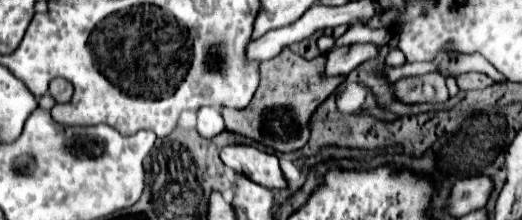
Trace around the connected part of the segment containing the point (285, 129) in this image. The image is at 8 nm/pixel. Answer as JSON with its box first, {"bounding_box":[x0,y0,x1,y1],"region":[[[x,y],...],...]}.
{"bounding_box":[222,48,346,150],"region":[[[284,48],[276,58],[260,64],[260,86],[246,108],[222,108],[226,128],[256,140],[266,150],[300,150],[310,136],[308,120],[312,112],[346,80],[346,76],[326,76],[324,66],[326,54],[320,54],[314,60],[304,60],[290,48]]]}

